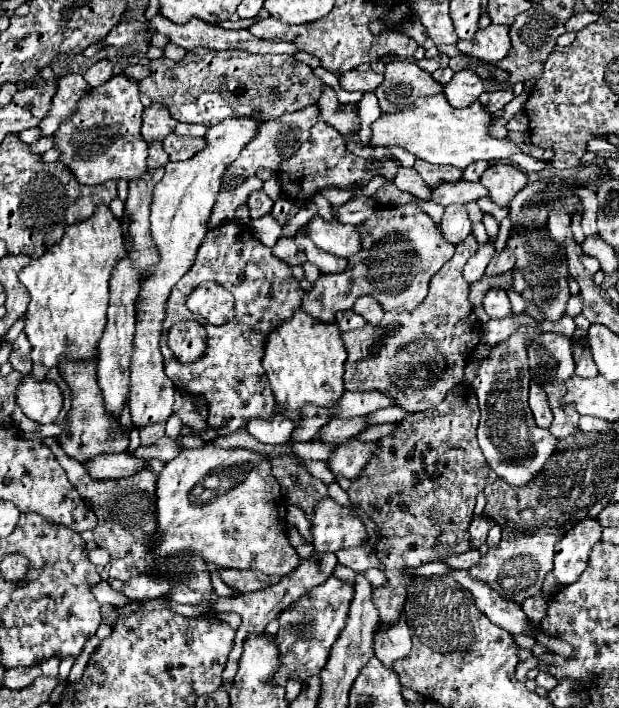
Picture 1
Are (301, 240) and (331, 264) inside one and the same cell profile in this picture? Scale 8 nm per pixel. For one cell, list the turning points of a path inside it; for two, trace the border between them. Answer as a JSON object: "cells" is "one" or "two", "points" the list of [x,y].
{"cells":"one","points":[[313,252]]}

